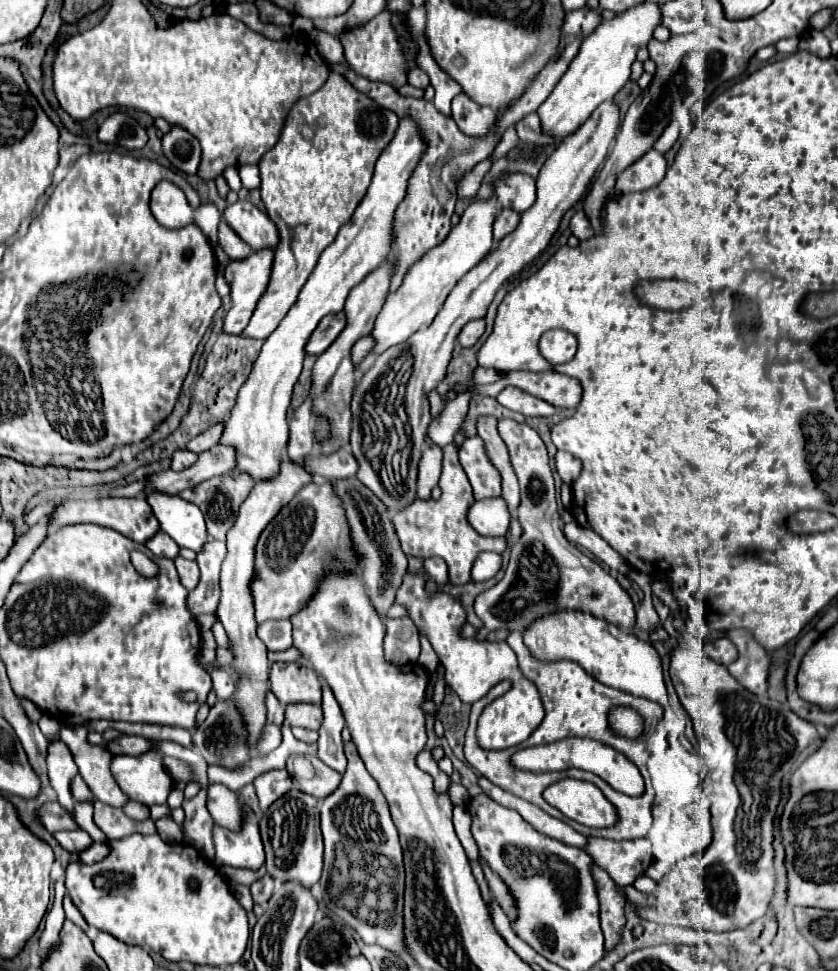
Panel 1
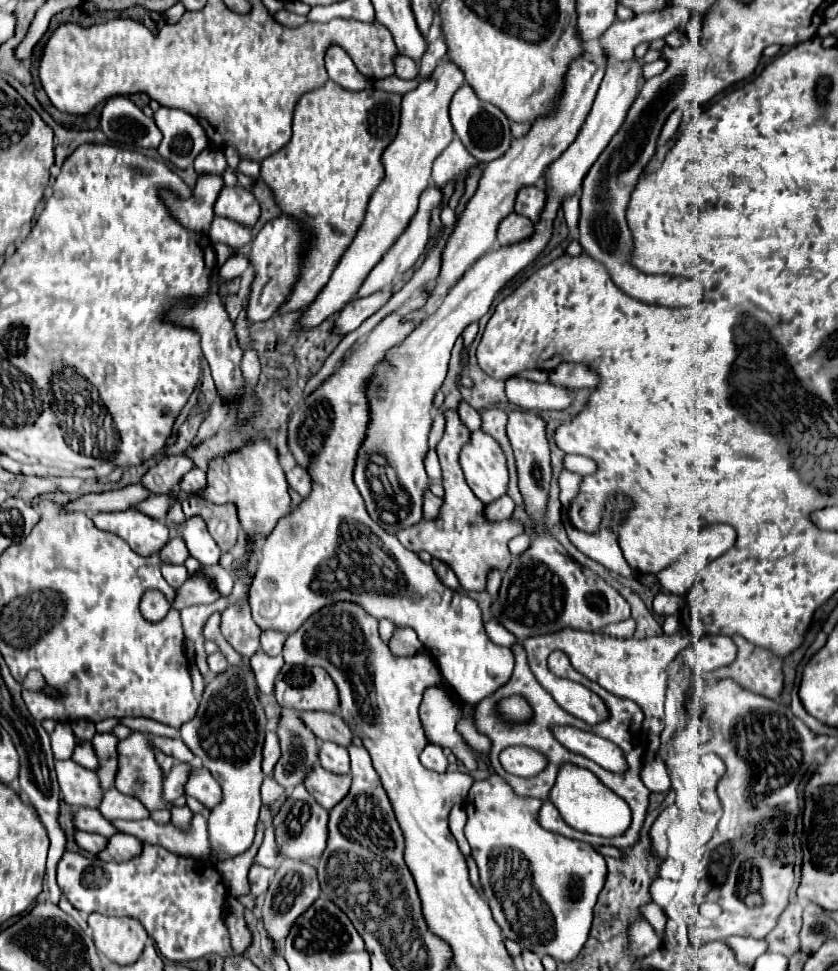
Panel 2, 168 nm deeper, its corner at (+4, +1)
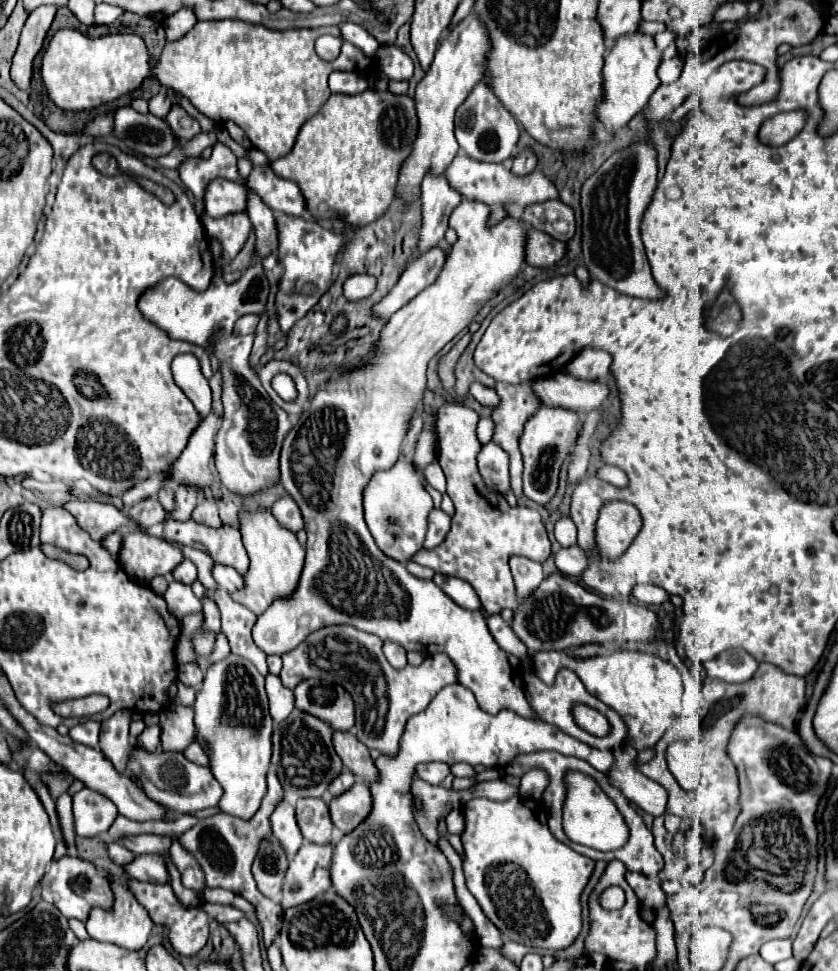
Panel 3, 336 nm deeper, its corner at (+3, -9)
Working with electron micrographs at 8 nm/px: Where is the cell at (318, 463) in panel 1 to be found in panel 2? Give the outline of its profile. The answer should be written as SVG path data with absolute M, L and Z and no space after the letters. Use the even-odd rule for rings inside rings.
M295 466L289 472L285 472L285 480L287 480L289 488L295 490L301 498L307 498L309 496L311 478L309 478L309 474L305 474L305 470L301 470L301 466Z

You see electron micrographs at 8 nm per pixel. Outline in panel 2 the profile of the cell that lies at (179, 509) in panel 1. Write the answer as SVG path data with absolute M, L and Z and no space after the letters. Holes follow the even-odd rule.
M189 518L181 528L179 528L185 544L189 546L189 552L193 558L197 558L203 566L213 566L219 564L221 550L215 544L215 540L209 536L207 526L201 518Z

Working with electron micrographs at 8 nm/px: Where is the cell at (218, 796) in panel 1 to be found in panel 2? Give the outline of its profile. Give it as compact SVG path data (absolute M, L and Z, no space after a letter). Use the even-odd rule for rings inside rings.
M193 768L185 782L185 796L197 798L207 808L217 806L221 800L221 786L205 768Z

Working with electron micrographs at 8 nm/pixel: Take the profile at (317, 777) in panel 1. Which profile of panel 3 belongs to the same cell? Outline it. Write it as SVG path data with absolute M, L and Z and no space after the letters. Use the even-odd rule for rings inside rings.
M358 780L350 790L346 790L342 796L334 796L328 800L330 816L334 826L340 832L350 832L356 828L370 812L370 790L362 780Z

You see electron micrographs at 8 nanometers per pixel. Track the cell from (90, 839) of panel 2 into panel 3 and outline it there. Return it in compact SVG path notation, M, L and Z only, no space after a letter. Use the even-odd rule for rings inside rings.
M110 842L110 844L106 844L106 850L108 850L108 856L110 856L110 860L112 862L116 862L116 864L128 864L132 858L134 858L134 854L130 852L130 850L126 850L122 844L118 844L118 842Z

